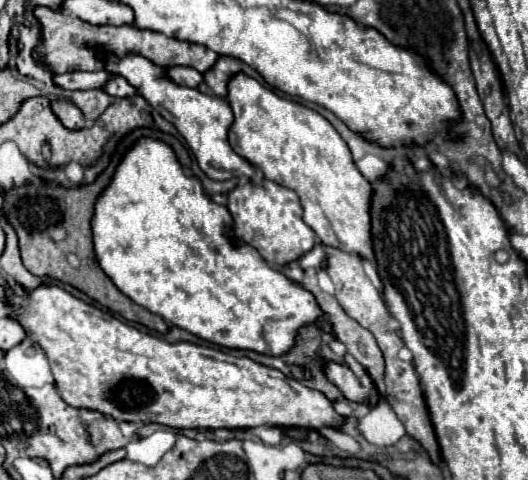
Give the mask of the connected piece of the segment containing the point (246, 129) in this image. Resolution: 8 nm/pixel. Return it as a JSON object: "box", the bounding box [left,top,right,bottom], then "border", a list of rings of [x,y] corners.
{"box":[226,74,376,264],"border":[[[236,74],[230,80],[226,100],[234,110],[234,124],[228,134],[234,152],[252,162],[256,168],[260,168],[264,178],[280,186],[286,186],[298,194],[304,208],[304,222],[316,232],[322,244],[338,248],[348,254],[360,254],[368,258],[372,264],[376,264],[370,234],[370,204],[374,190],[372,184],[354,166],[352,154],[346,142],[334,130],[334,126],[312,108],[276,96],[272,90],[264,88],[260,82],[252,80],[246,74]]]}

